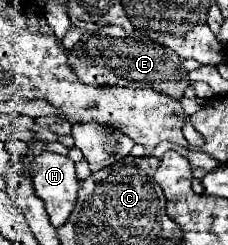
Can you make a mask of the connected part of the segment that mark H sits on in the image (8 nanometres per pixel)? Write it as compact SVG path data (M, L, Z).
M44 151L31 163L29 175L33 179L35 195L45 203L51 225L65 225L75 209L79 189L75 163L65 155Z

